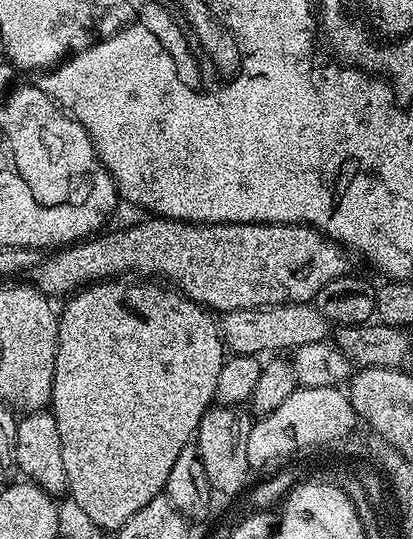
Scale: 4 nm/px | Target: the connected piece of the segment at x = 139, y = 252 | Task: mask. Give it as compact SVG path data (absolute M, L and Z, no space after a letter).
M147 218L140 224L135 224L132 228L119 228L116 232L104 231L102 234L92 235L90 238L76 242L70 246L61 248L58 252L52 253L48 258L40 259L37 271L34 273L33 283L39 291L44 292L49 298L55 296L70 297L81 288L86 288L88 284L94 284L100 280L108 278L127 278L130 272L136 272L139 278L162 278L168 285L174 286L184 296L190 300L203 305L208 310L216 313L232 312L242 308L271 308L275 304L306 304L314 301L315 296L333 278L348 275L352 271L351 260L346 248L335 240L330 240L328 236L312 228L310 224L190 224L188 220L168 220L166 218Z

